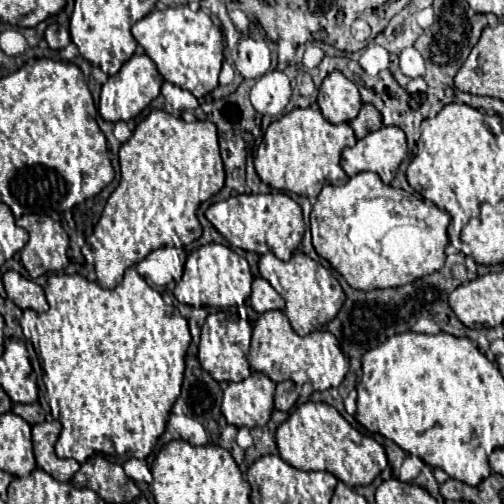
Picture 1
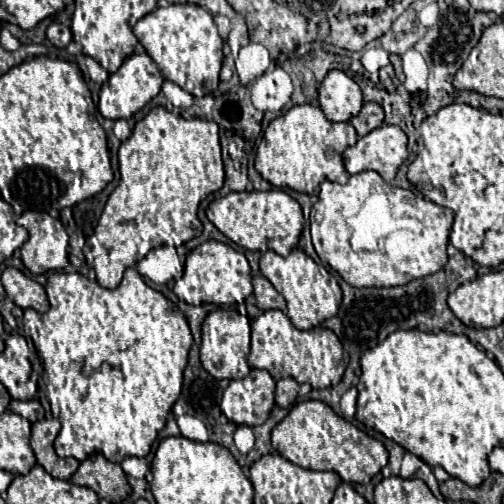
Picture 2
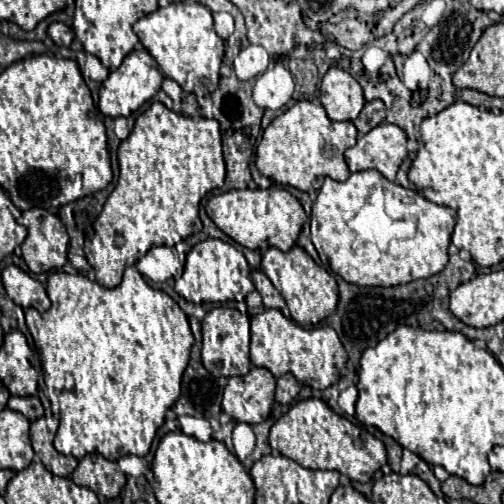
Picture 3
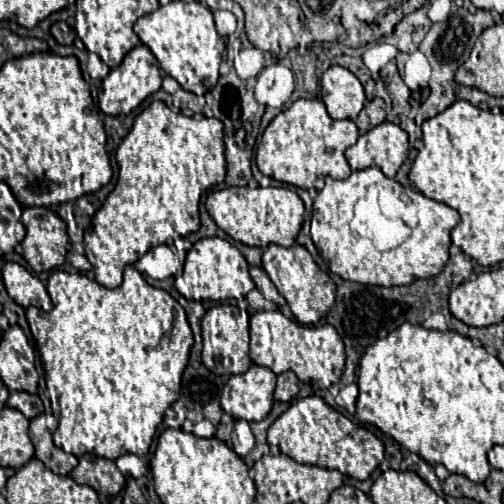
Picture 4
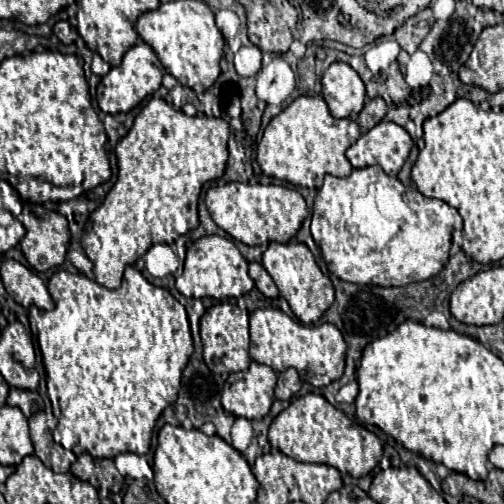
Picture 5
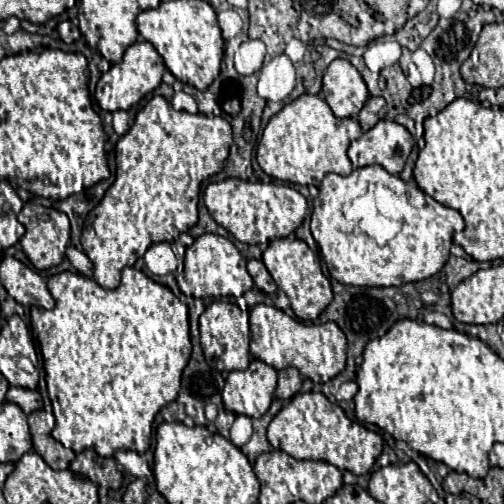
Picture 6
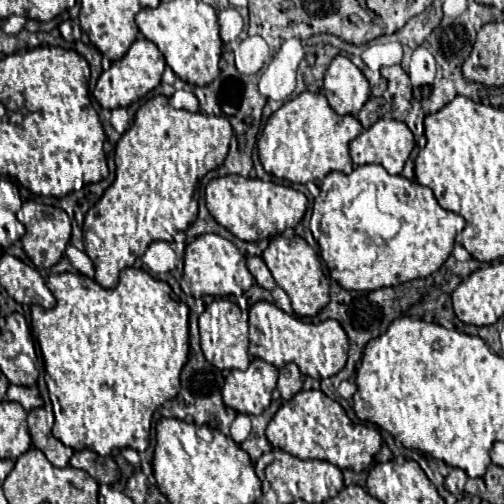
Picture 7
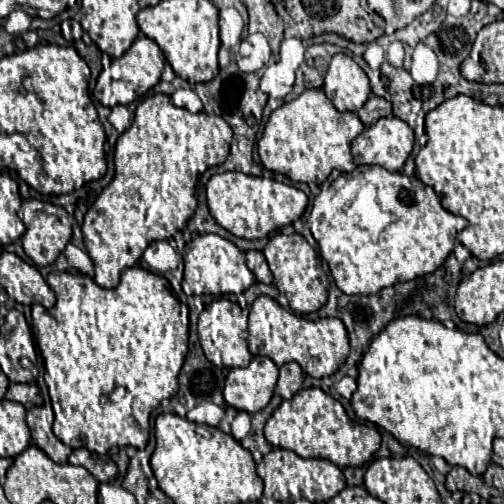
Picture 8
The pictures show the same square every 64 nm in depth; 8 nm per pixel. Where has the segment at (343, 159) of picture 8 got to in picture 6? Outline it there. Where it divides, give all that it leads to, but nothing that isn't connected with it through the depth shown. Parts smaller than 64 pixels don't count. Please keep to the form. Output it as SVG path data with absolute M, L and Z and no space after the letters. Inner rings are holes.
M302 94L296 100L288 102L278 114L270 118L264 128L262 140L256 150L256 160L262 170L278 180L292 184L320 184L322 178L330 172L350 174L352 162L346 154L352 140L362 136L362 128L354 118L336 118L320 96Z

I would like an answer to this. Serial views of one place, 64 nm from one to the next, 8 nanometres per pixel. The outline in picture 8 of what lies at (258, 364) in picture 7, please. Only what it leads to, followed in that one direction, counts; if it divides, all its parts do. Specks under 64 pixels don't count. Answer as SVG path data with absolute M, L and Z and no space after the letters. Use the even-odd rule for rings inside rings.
M254 356L246 368L232 368L226 376L224 400L236 410L254 414L270 402L278 382L278 368L266 356Z

